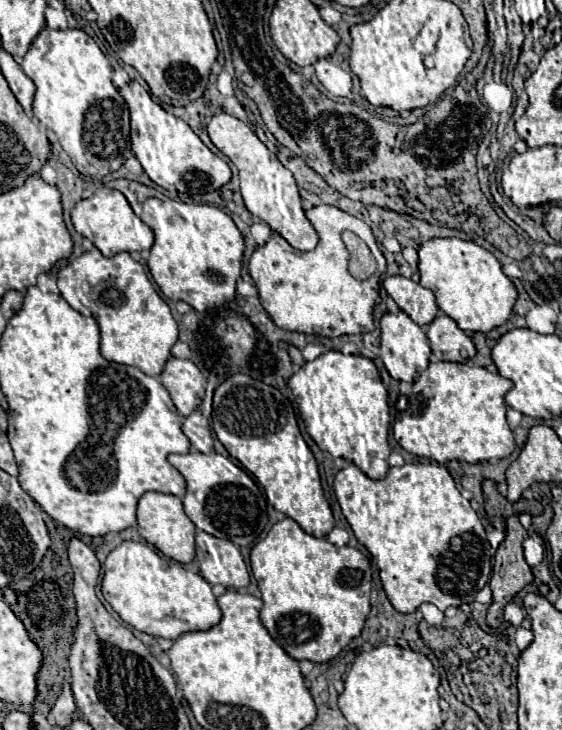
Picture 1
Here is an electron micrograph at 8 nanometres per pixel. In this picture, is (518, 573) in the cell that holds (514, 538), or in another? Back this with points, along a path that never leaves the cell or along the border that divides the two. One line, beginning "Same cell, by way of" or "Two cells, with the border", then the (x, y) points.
Same cell, by way of (518, 556)

